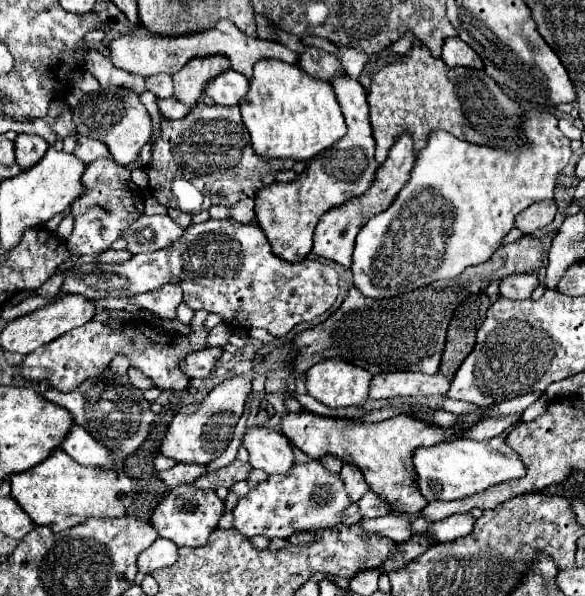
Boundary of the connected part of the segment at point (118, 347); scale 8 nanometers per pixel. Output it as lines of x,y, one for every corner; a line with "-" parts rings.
194,312
194,318
190,322
190,328
192,328
190,334
166,334
154,326
148,326
142,320
124,322
120,330
112,332
112,330
108,330
106,324
90,320
84,326
66,332
58,340
26,354
22,364
16,366
16,372
26,382
32,382
32,384
46,382
48,388
56,388
58,392
70,392
70,390
78,388
84,380
88,380
92,376
100,376
106,370
106,366
118,354
122,354
130,360
130,366
144,372
154,382
156,388
182,392
190,384
190,378
184,376
184,372
180,368
184,356
208,346
208,342
206,342
208,328
204,326
206,318
208,318
208,312

